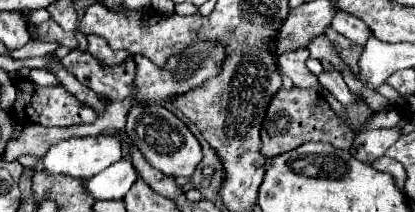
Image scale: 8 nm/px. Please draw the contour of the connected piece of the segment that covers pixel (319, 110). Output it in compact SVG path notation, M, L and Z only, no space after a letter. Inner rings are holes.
M292 87L290 91L280 89L272 97L264 115L260 135L262 135L260 151L268 159L282 155L286 151L292 151L308 141L322 141L322 143L332 143L334 147L340 147L340 149L348 149L354 139L350 131L344 131L340 117L332 111L332 107L324 101L324 97L320 97L316 89L302 89L302 87Z

